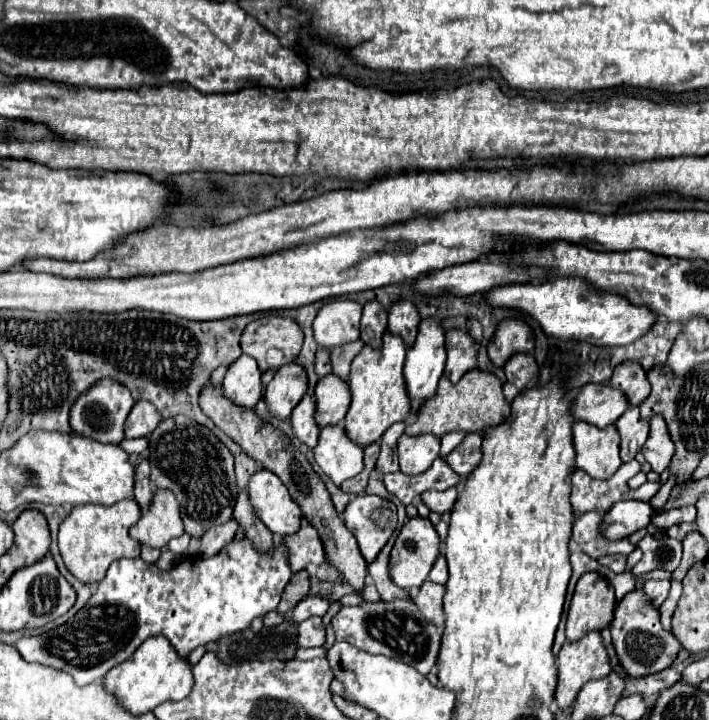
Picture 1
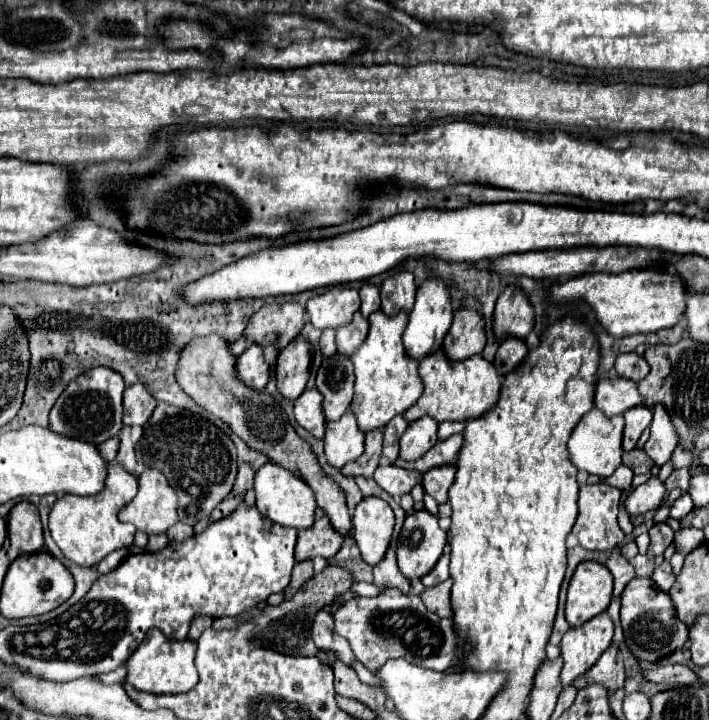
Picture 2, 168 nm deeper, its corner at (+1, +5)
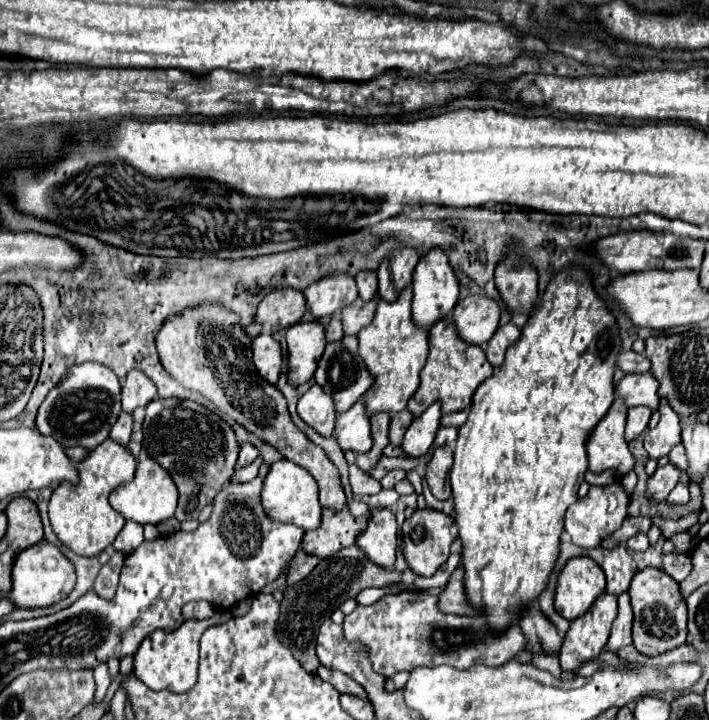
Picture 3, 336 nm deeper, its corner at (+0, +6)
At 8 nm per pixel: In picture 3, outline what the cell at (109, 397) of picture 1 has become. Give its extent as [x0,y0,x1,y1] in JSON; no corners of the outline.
[35,362,119,450]

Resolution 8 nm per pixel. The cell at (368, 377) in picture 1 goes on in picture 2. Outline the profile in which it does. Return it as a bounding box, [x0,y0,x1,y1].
[350,311,422,433]

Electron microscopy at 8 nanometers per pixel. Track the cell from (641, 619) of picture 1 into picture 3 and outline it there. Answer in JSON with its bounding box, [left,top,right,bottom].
[631,568,687,656]

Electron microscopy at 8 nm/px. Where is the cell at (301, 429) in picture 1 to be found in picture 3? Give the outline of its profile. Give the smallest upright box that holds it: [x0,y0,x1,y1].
[297,384,335,436]

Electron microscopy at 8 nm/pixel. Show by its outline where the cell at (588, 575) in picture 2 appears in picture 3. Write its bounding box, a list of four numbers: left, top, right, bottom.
[555,556,605,620]

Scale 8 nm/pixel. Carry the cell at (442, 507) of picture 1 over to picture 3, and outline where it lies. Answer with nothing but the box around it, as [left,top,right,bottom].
[425,446,453,500]

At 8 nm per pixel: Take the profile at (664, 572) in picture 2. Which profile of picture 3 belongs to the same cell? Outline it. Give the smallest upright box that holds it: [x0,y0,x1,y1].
[663,554,693,582]

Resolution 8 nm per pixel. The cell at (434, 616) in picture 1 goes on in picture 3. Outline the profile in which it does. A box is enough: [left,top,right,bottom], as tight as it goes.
[439,566,479,616]

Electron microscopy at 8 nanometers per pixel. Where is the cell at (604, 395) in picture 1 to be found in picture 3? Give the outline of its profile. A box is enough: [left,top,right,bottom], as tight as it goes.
[615,372,659,410]

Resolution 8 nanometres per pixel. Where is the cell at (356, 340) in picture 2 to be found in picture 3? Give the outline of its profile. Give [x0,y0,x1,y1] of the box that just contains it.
[341,294,379,334]

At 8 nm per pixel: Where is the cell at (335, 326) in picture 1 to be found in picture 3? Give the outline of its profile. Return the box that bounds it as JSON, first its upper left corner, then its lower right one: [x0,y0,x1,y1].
[303,272,357,320]

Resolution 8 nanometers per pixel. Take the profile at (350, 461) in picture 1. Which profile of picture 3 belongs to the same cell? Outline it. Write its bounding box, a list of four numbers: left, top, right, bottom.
[335,400,373,452]

